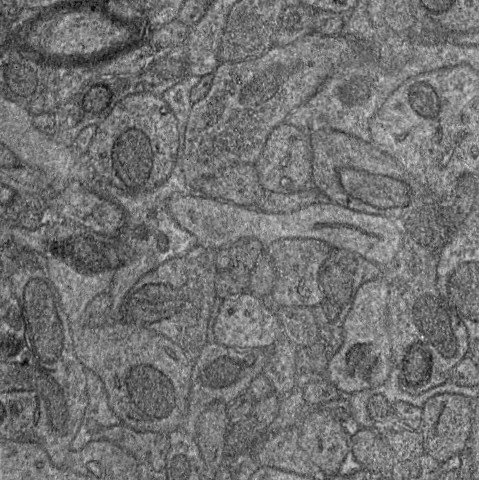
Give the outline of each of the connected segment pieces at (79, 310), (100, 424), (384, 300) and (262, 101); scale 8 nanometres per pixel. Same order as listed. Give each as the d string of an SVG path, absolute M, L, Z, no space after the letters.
M59 255L46 258L46 273L54 285L60 304L71 325L80 324L84 311L97 295L108 292L115 269L102 267L85 272L66 262Z
M87 369L85 378L88 403L80 427L70 444L70 452L78 451L89 442L104 439L104 432L108 428L122 423L109 407L102 380Z
M382 276L364 283L356 292L344 321L343 343L329 358L324 374L344 396L381 386L390 375L392 353L387 328L388 297L389 287Z
M313 32L289 45L273 46L258 58L220 62L209 91L192 104L187 121L182 169L188 188L231 165L254 165L271 132L361 51L360 43L343 34L324 36Z

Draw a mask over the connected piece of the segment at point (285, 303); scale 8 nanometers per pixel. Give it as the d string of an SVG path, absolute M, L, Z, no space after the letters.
M281 239L265 247L276 273L276 280L269 299L282 307L309 307L322 304L326 296L320 287L319 270L328 258L331 247L317 239Z

